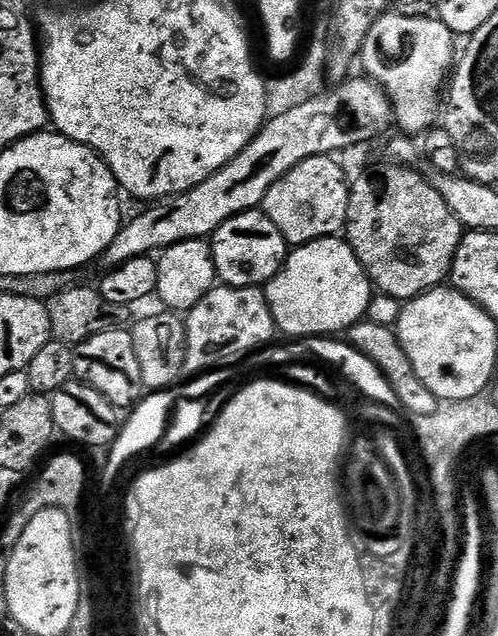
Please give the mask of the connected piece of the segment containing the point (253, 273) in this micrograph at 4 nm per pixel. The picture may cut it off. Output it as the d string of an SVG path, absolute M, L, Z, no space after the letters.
M263 209L247 210L222 224L210 239L216 277L225 286L267 287L287 260L290 247L282 232L264 215Z

